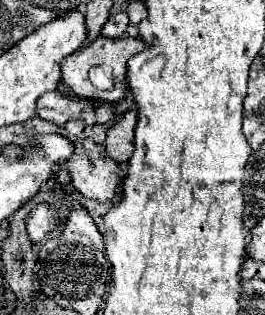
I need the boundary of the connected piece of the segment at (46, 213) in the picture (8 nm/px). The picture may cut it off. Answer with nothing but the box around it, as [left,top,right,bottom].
[26,203,60,243]

